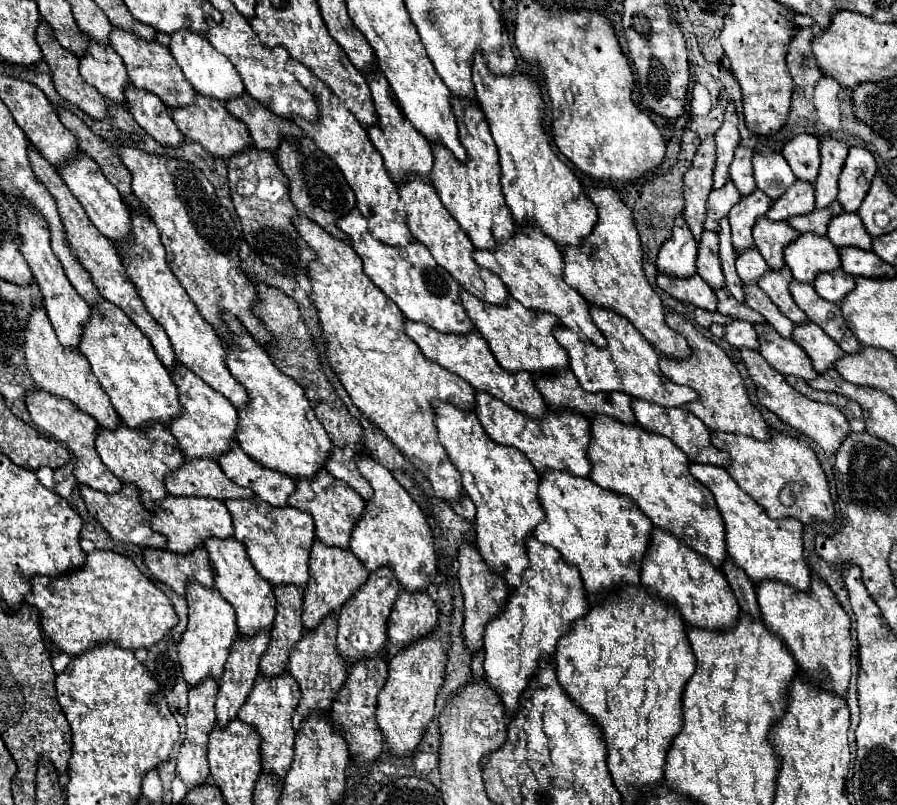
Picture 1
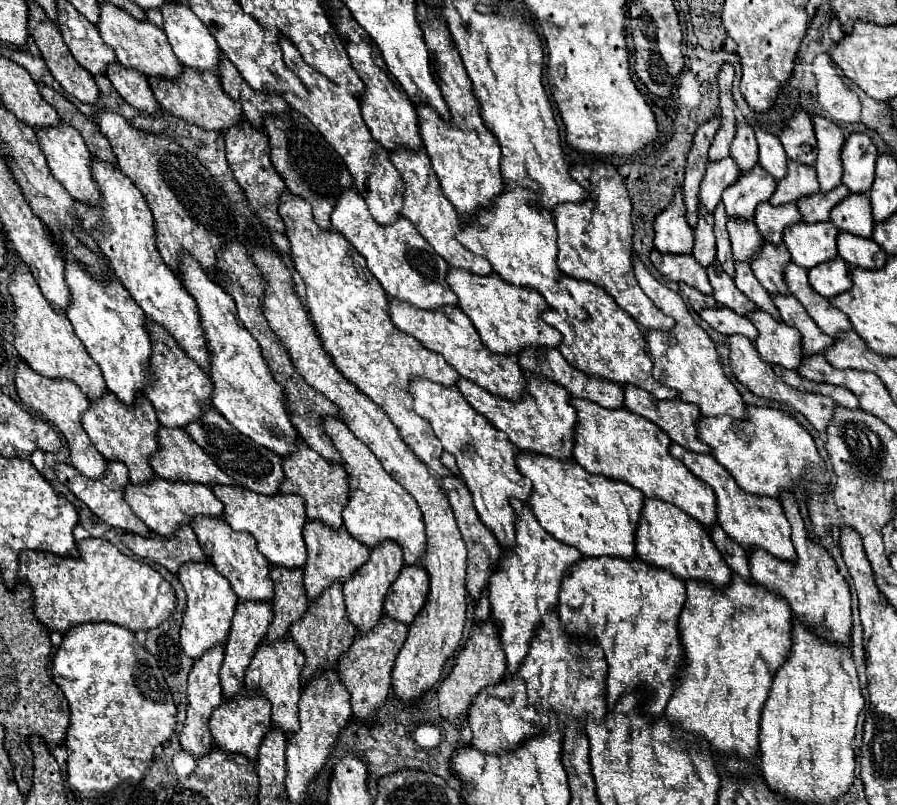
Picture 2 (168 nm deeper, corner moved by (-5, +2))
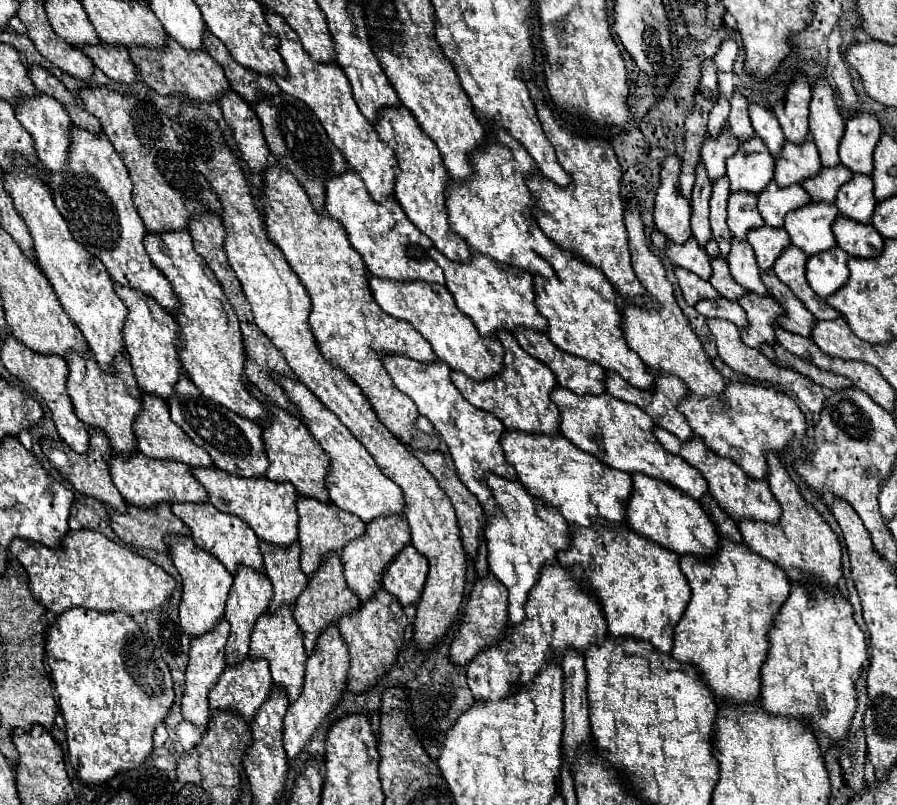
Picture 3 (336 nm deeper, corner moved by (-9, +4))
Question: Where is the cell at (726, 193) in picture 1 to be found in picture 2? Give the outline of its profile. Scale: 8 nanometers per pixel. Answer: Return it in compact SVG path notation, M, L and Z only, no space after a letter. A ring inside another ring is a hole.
M731 156L719 162L707 162L703 182L701 182L701 192L699 192L699 200L707 208L707 212L713 212L713 208L721 202L723 190L729 184L733 184L737 174L739 174L739 166Z

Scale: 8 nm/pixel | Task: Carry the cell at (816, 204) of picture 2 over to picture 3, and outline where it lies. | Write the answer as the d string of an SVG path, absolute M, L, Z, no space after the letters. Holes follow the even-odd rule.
M839 164L835 168L821 168L821 172L815 178L807 178L801 186L811 196L813 202L833 204L837 190L851 178L853 178L853 172Z

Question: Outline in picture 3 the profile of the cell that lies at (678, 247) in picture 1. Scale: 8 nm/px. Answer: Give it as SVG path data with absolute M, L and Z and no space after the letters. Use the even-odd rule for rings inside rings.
M667 158L661 168L661 186L655 196L655 226L671 242L683 244L691 238L689 202L679 192L679 158Z

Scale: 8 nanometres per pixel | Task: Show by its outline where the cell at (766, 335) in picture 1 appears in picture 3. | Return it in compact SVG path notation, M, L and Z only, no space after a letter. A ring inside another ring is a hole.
M753 292L745 294L739 304L749 318L749 326L741 332L743 342L755 350L761 350L763 344L775 346L775 326L777 318L781 318L781 306L777 306L771 296L759 296Z

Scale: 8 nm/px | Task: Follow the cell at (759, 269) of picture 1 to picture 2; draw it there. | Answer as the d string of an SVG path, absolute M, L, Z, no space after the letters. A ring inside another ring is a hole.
M733 218L727 222L727 232L729 232L735 260L747 260L749 262L751 256L757 254L757 250L763 244L763 238L761 238L753 220Z

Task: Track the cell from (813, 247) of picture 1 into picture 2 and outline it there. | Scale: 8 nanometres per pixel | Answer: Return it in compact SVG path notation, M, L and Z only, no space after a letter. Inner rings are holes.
M825 220L821 224L797 222L785 228L783 242L791 252L791 260L809 270L837 256L837 234L839 232L831 220Z

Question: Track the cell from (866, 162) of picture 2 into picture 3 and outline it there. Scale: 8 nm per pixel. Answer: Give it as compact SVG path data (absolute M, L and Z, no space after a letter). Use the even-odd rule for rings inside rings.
M867 112L847 118L845 136L839 144L841 164L853 174L869 176L873 172L873 150L881 138L879 120Z

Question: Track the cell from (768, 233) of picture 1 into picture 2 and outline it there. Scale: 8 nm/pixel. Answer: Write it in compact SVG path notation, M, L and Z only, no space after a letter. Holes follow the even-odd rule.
M761 202L755 208L755 224L763 240L771 244L779 244L783 240L783 230L797 222L801 222L801 212L795 202L781 206L771 206L769 202Z

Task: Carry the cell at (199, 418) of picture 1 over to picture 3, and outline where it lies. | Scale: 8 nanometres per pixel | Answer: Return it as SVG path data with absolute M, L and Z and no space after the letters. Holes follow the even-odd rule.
M115 284L115 290L119 298L125 302L125 306L129 308L123 334L125 334L125 348L127 348L133 372L137 376L137 384L143 392L155 394L167 400L175 390L175 382L179 382L179 378L183 376L183 362L179 360L181 330L175 322L175 316L163 310L153 298L147 298L143 292L125 288L121 284Z

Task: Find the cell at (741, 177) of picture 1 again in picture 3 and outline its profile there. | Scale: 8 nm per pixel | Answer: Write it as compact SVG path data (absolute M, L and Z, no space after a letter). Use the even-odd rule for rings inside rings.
M739 92L733 94L731 98L731 114L729 114L729 128L737 136L739 142L745 142L755 136L755 130L749 122L749 112L747 112L747 100Z

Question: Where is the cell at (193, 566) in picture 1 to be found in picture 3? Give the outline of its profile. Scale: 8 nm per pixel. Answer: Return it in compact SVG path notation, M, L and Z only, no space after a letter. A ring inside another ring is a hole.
M159 504L159 508L143 510L129 506L127 514L119 514L109 510L113 532L121 538L121 542L131 544L135 548L147 548L155 552L169 552L169 544L165 538L169 534L189 536L189 526L181 522L175 514L171 514L169 504Z

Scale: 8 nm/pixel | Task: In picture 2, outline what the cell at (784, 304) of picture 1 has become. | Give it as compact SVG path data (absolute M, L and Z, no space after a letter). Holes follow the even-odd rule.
M763 242L761 250L749 260L753 274L757 276L761 286L767 288L769 294L789 294L787 284L783 280L783 268L787 262L791 262L791 256L783 242Z

